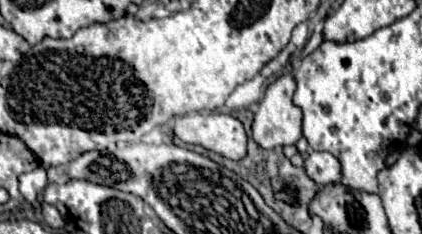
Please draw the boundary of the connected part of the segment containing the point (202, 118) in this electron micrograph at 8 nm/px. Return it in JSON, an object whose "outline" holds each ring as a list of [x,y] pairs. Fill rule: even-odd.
{"outline":[[[193,113],[175,119],[175,135],[189,145],[201,145],[231,161],[247,155],[247,133],[239,119],[229,113]]]}

